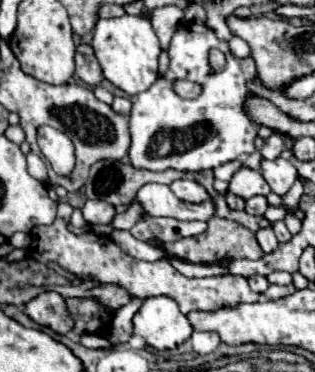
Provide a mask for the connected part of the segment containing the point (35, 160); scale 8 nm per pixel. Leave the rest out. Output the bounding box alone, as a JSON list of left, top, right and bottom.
[28,154,48,182]

